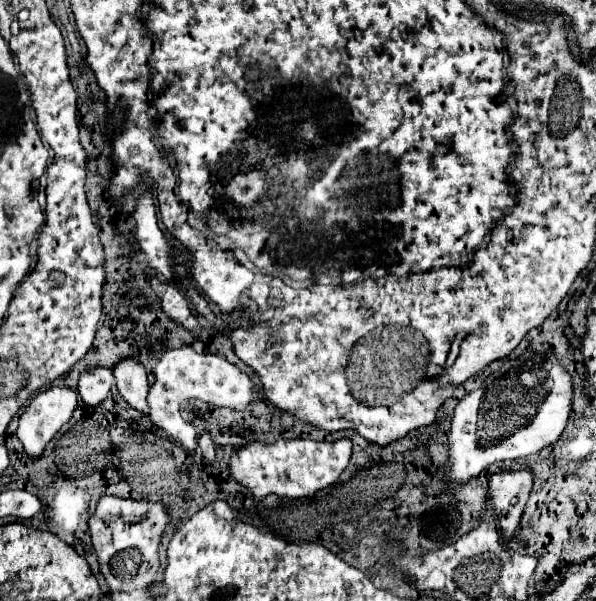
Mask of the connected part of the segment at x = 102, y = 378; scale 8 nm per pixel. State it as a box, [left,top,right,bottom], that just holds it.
[79,368,113,408]

